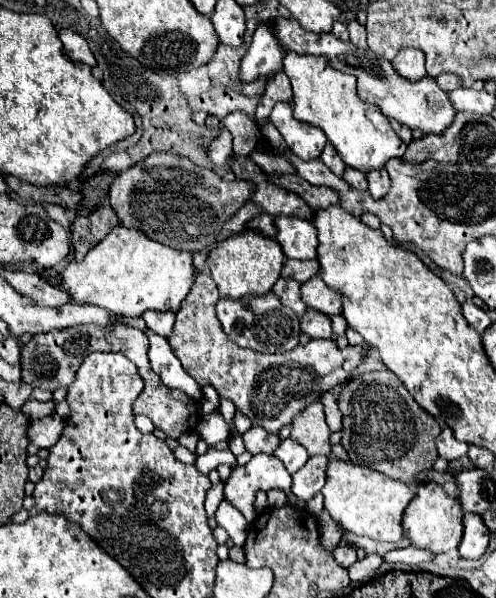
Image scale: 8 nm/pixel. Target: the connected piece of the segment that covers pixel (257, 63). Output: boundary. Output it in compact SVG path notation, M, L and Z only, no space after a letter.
M260 23L254 31L250 49L240 65L240 77L244 83L250 83L258 77L266 77L268 73L278 73L282 69L284 49L274 33L270 23Z

